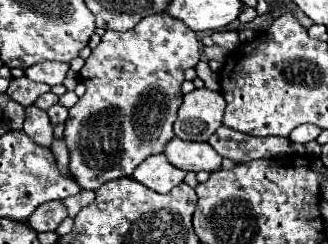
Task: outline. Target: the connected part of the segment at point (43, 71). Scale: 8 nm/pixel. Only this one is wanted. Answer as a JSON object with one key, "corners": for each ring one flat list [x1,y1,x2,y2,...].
{"corners":[[42,61,38,65,32,65,26,69,26,77,38,83,48,83,48,85,60,85,68,73,68,65,66,63,58,63,58,61]]}

